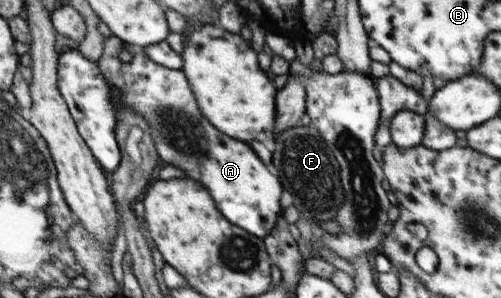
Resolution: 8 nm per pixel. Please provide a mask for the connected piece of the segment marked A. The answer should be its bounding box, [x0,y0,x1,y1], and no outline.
[98,36,283,238]

